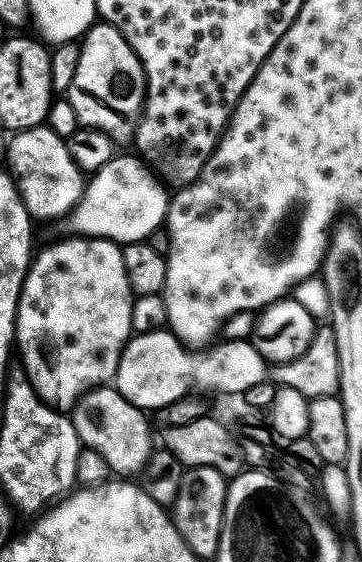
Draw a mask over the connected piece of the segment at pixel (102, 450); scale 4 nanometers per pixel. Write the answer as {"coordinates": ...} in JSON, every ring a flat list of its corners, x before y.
{"coordinates":[[98,388,89,391,77,403,71,414,73,426,77,430,77,435,81,438,82,447,97,450,108,464,110,471,117,476,140,475,147,463,149,463,150,454,154,453,153,434,149,431,149,422,145,419,145,416,147,414,144,409,130,404,115,388]]}

